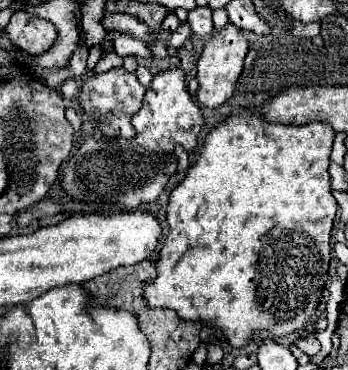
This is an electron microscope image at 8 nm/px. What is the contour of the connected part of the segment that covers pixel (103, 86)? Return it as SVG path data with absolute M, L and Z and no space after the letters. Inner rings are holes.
M116 67L100 75L90 75L84 81L82 91L76 95L76 103L88 117L92 117L92 121L98 121L100 139L132 139L136 131L130 123L130 117L140 109L144 93L146 89L140 85L134 73L128 73L124 67Z

